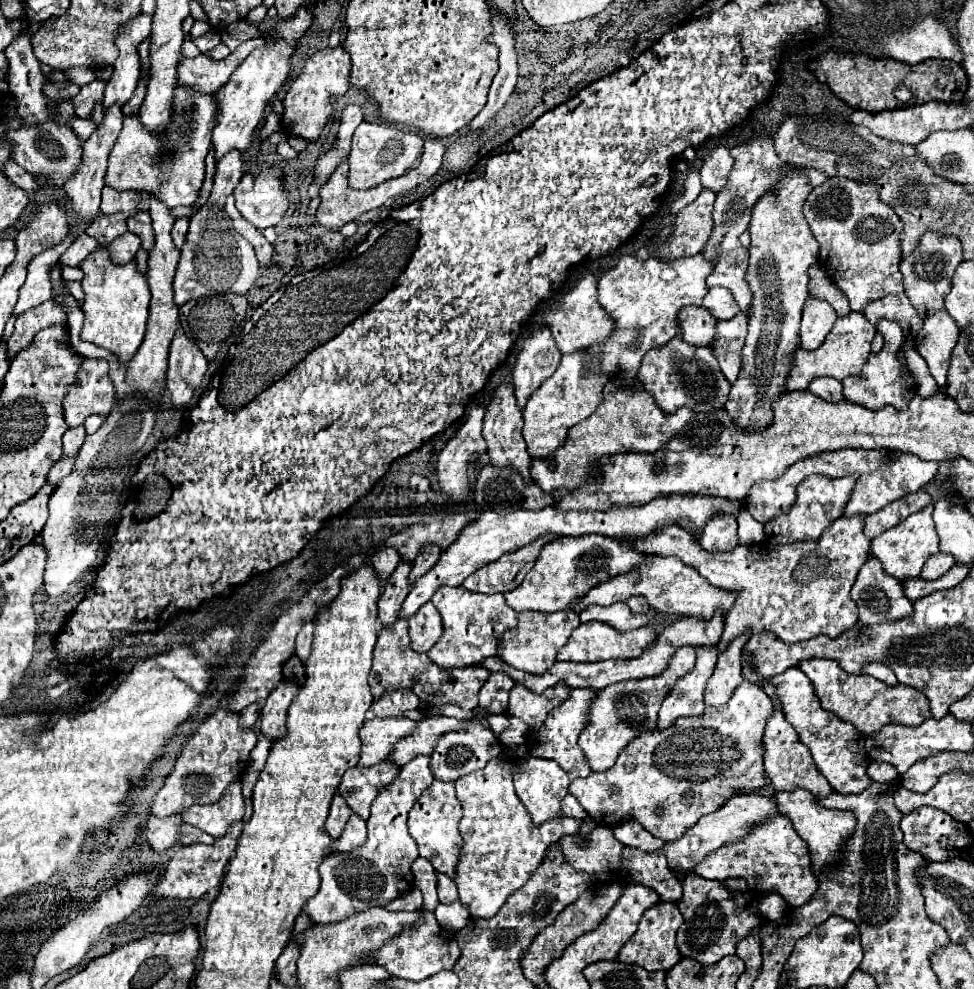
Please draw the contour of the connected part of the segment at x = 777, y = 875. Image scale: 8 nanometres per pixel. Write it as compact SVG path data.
M783 814L767 820L745 840L723 846L717 852L711 852L711 856L705 856L703 864L695 866L693 872L703 878L721 880L721 882L731 878L741 878L755 892L781 894L789 908L811 902L811 898L817 892L817 878L811 872L811 858L807 844L799 838L791 820Z

